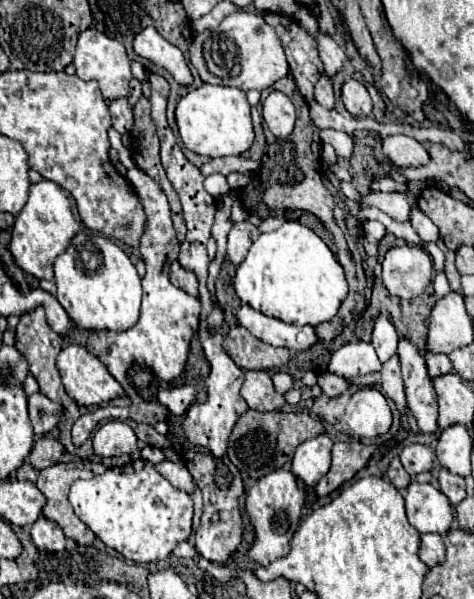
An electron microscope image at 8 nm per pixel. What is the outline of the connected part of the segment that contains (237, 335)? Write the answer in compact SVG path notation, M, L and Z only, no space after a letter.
M236 326L226 334L224 350L228 350L228 356L244 370L280 368L290 360L290 350L274 348L258 340L244 326Z

